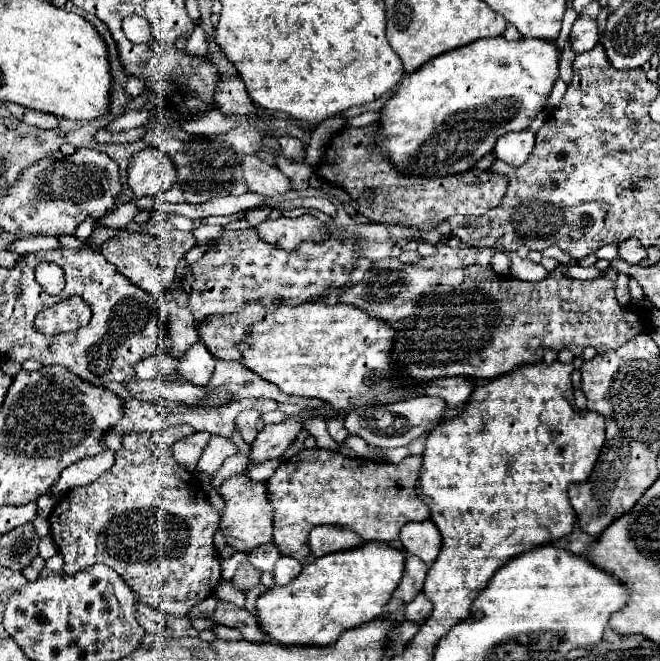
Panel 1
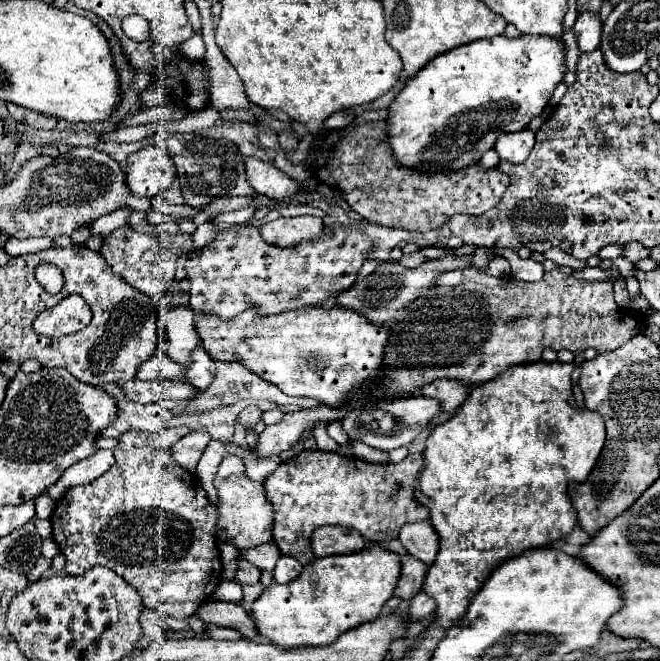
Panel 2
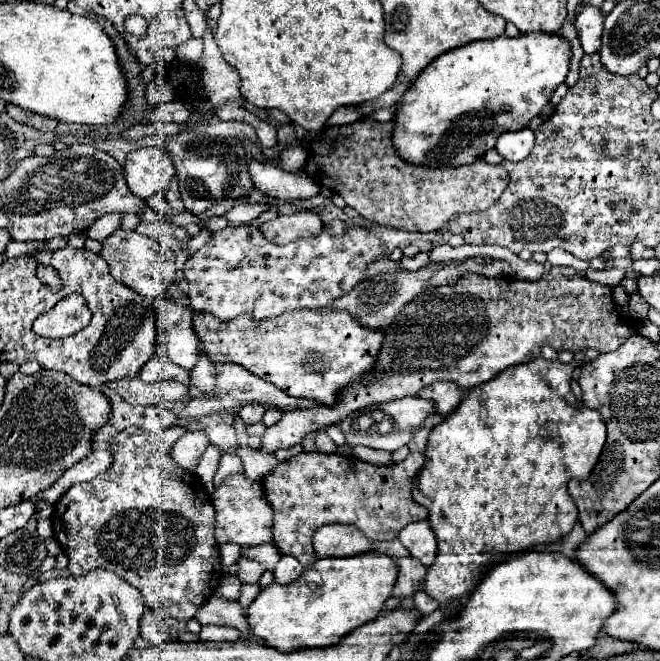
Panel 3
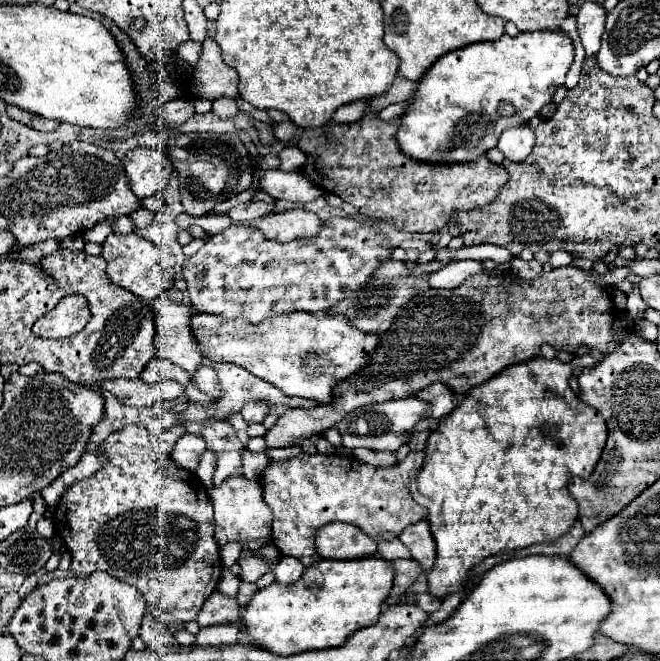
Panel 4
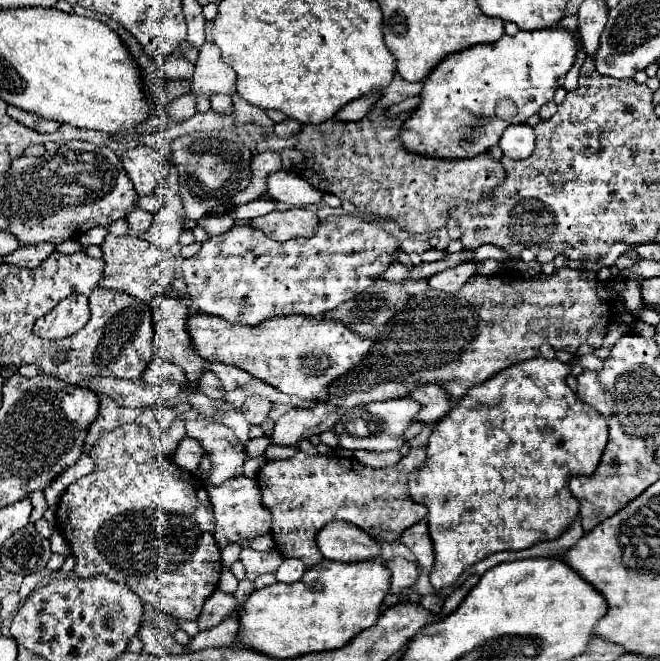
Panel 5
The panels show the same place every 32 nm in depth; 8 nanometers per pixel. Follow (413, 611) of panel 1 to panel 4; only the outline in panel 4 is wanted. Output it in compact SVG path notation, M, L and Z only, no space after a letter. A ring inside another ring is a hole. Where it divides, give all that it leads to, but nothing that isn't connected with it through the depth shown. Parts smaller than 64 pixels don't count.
M420 594L416 604L418 604L424 612L432 614L432 612L436 612L436 610L438 610L438 606L436 606L436 604L440 604L440 600L436 600L436 596L432 596L432 594Z

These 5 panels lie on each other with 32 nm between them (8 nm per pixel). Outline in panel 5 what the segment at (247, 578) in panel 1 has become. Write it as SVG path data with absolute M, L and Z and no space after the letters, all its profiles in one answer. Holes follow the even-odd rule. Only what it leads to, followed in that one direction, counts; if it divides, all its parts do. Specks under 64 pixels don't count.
M244 548L240 554L240 562L246 568L246 578L254 580L260 574L274 572L280 566L280 560L284 560L278 552L256 552L252 548Z

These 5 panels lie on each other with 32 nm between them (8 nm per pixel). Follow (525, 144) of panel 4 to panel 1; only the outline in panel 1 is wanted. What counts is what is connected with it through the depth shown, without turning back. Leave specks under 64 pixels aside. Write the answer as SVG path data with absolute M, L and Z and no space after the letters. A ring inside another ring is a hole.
M520 130L500 136L494 152L500 160L512 166L522 166L528 160L532 148L534 148L534 134L530 130Z

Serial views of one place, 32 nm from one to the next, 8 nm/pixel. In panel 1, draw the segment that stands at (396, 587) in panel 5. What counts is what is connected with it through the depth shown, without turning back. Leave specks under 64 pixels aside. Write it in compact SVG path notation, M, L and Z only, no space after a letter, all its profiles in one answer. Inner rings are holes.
M406 556L404 564L406 564L404 576L402 576L398 588L394 590L394 596L404 602L410 602L422 592L422 584L424 584L428 566L422 560L416 560L416 556Z

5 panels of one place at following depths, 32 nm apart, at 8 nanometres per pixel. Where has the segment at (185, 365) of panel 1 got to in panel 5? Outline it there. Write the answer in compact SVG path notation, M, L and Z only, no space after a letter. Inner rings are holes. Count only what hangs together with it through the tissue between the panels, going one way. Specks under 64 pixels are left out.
M206 370L206 372L202 374L202 378L200 378L200 390L202 390L208 398L224 400L224 388L222 388L218 376L212 374L212 372L208 372L208 370Z

